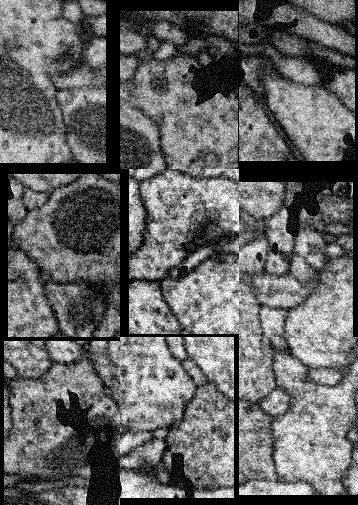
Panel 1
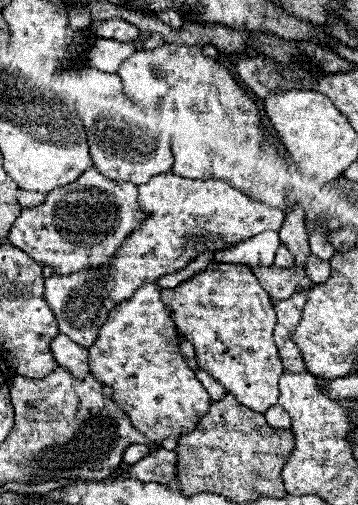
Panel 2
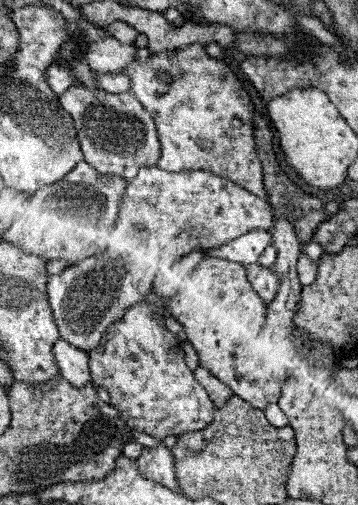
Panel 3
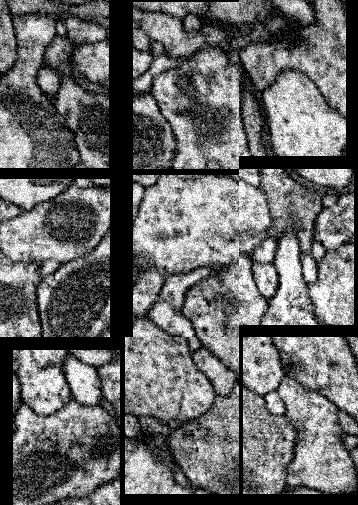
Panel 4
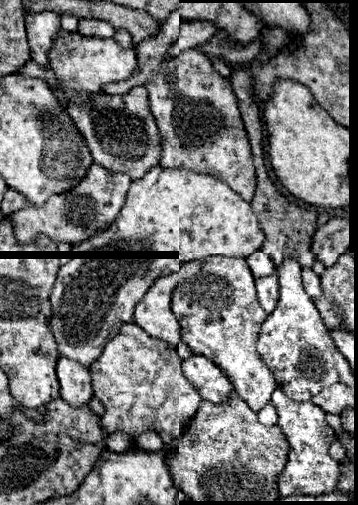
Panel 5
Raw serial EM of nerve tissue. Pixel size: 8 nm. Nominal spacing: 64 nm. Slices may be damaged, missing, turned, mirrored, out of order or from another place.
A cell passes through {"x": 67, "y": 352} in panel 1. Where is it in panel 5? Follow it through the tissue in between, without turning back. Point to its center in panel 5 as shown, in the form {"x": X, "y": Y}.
{"x": 76, "y": 387}

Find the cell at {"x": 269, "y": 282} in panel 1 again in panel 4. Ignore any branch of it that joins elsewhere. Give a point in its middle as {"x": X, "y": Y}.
{"x": 266, "y": 275}

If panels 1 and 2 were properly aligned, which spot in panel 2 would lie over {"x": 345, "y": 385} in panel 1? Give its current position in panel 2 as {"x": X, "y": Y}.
{"x": 351, "y": 398}

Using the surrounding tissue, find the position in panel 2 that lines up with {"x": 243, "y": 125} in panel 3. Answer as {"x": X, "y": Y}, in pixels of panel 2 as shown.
{"x": 242, "y": 126}

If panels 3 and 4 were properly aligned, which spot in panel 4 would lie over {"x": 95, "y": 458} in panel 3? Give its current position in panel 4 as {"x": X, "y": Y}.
{"x": 102, "y": 468}

